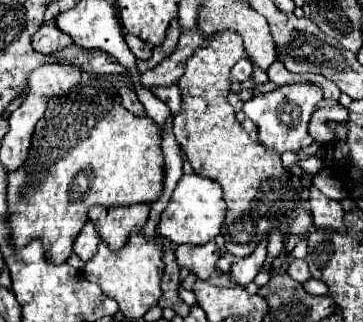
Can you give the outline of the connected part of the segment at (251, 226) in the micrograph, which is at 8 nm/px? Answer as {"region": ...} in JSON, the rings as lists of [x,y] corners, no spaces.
{"region":[[[221,31],[221,33],[209,35],[209,39],[201,45],[201,49],[197,47],[195,53],[185,63],[185,73],[179,79],[183,109],[173,119],[175,139],[185,149],[193,171],[201,177],[217,181],[223,189],[223,201],[227,203],[227,215],[225,215],[221,233],[225,235],[225,249],[233,257],[251,255],[251,251],[259,243],[261,235],[269,235],[273,227],[279,227],[283,233],[289,233],[289,235],[307,235],[309,227],[313,223],[311,213],[307,213],[305,209],[299,207],[301,195],[297,193],[297,189],[293,191],[291,175],[281,165],[281,157],[277,153],[269,153],[261,143],[251,141],[249,135],[245,133],[245,129],[237,123],[233,107],[227,103],[227,93],[229,93],[229,85],[231,85],[229,71],[241,57],[245,57],[243,41],[235,31]]]}

